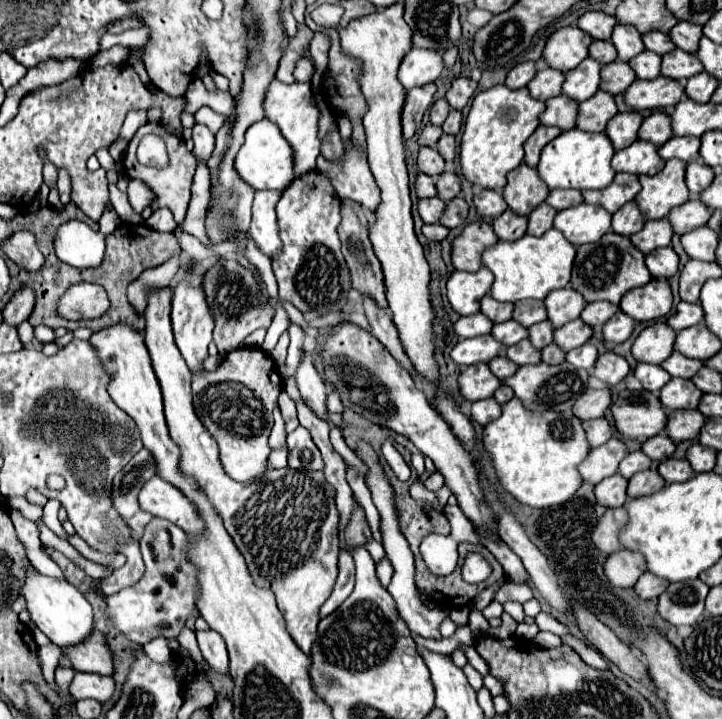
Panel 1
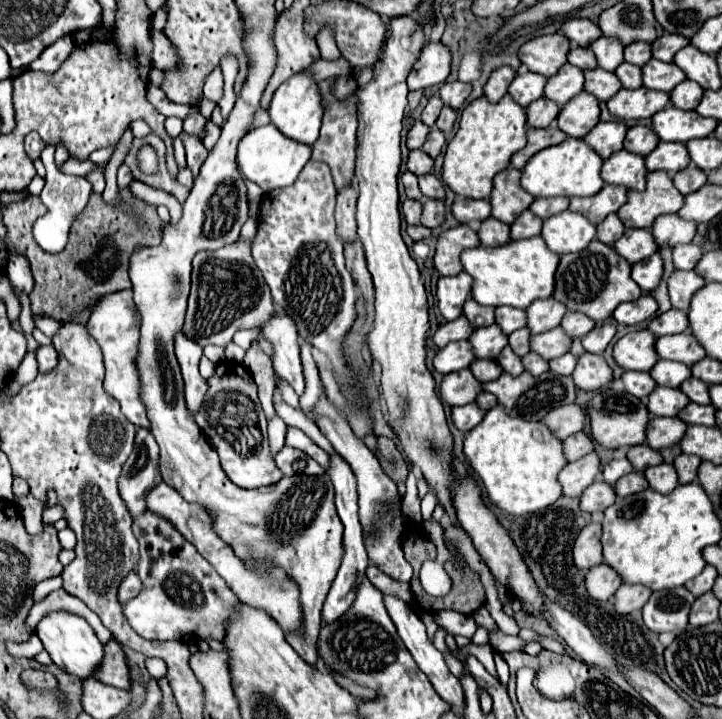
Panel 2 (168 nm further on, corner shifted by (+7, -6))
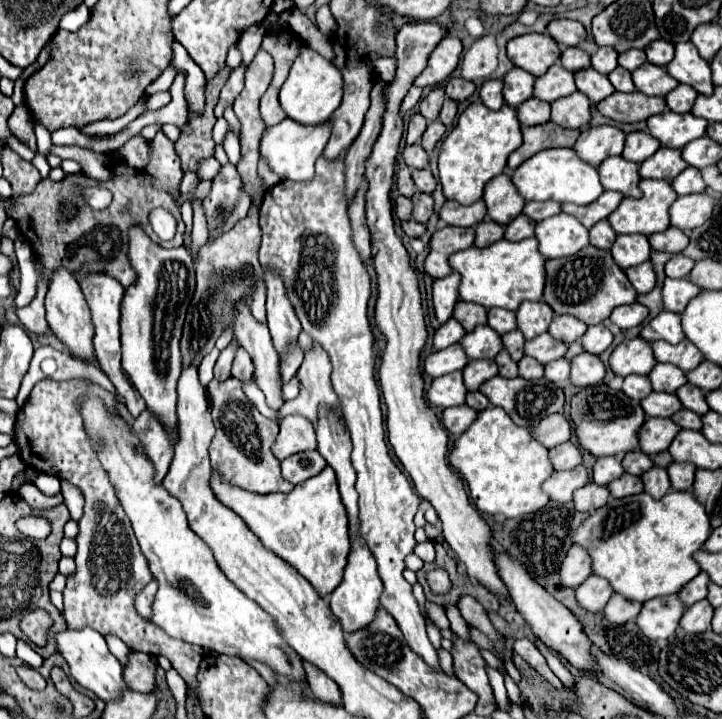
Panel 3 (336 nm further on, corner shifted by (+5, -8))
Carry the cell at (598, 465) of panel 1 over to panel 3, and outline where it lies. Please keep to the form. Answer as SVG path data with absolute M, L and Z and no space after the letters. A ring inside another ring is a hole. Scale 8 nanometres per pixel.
M580 464L572 470L566 470L566 472L554 472L544 484L544 492L550 496L550 500L554 502L572 502L572 494L576 488L582 488L584 484L588 484L590 478L588 478L588 472L586 468Z

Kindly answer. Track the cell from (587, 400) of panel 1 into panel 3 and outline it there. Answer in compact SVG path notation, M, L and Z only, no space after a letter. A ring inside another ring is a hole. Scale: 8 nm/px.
M552 414L552 416L546 416L534 430L532 430L532 436L544 444L546 448L554 448L558 444L564 444L570 440L572 436L572 426L570 422L562 416L562 414Z

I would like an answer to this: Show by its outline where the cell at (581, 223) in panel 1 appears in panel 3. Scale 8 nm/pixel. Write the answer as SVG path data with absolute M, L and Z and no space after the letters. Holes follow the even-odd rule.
M562 212L536 224L536 240L542 256L562 258L588 246L588 230L574 216Z

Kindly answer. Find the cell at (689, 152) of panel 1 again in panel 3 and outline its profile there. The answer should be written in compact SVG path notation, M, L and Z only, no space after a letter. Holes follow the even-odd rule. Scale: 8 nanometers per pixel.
M660 148L648 160L640 164L640 178L654 178L654 180L672 180L678 176L688 164L682 160L680 150Z

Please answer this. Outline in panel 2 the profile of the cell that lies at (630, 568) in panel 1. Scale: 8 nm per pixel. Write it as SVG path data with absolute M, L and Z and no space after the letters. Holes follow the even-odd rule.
M606 564L590 568L586 574L586 590L596 600L612 598L620 584L622 578L618 578L618 574L614 574L614 570L610 570L610 566Z

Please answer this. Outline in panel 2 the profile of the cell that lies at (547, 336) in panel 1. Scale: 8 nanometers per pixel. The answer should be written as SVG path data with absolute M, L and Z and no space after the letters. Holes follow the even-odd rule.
M520 328L520 330L516 330L516 332L512 332L510 336L508 336L508 340L510 340L510 346L512 346L512 350L518 354L518 356L524 356L524 354L528 354L530 352L530 328Z

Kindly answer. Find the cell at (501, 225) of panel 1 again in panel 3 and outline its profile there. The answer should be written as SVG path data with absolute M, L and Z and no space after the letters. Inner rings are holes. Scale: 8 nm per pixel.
M482 220L478 226L476 226L476 242L474 246L478 248L486 248L490 246L492 242L498 242L504 238L504 226L492 222L492 220Z

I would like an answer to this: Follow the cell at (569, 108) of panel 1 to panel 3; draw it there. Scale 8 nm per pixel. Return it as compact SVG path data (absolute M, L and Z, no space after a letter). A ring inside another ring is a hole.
M528 98L526 102L522 102L516 108L518 114L518 122L522 126L536 126L536 124L544 124L550 120L550 104L542 102L538 98Z

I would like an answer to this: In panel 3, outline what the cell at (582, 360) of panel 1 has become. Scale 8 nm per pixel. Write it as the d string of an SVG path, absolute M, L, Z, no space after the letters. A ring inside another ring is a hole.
M560 358L556 362L550 362L544 366L544 378L546 380L552 380L552 382L562 382L562 380L568 380L570 376L570 362Z

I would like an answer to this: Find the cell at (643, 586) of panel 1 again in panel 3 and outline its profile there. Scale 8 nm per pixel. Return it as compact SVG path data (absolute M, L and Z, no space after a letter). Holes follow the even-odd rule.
M614 594L604 608L604 618L610 624L624 624L628 620L634 620L640 614L640 608L642 608L640 602L632 602L620 594Z

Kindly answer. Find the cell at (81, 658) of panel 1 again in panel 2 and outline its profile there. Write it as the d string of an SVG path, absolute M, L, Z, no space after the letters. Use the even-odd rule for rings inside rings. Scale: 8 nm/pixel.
M108 640L104 644L104 660L102 666L98 666L98 670L94 672L94 678L114 688L124 688L124 690L130 688L130 676L128 676L124 652L116 640Z

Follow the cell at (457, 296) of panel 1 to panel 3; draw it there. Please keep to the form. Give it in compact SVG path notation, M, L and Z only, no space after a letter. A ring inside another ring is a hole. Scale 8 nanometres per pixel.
M450 272L448 276L434 280L432 284L432 304L434 304L436 320L440 324L452 318L452 310L458 302L458 284L460 284L458 272Z

